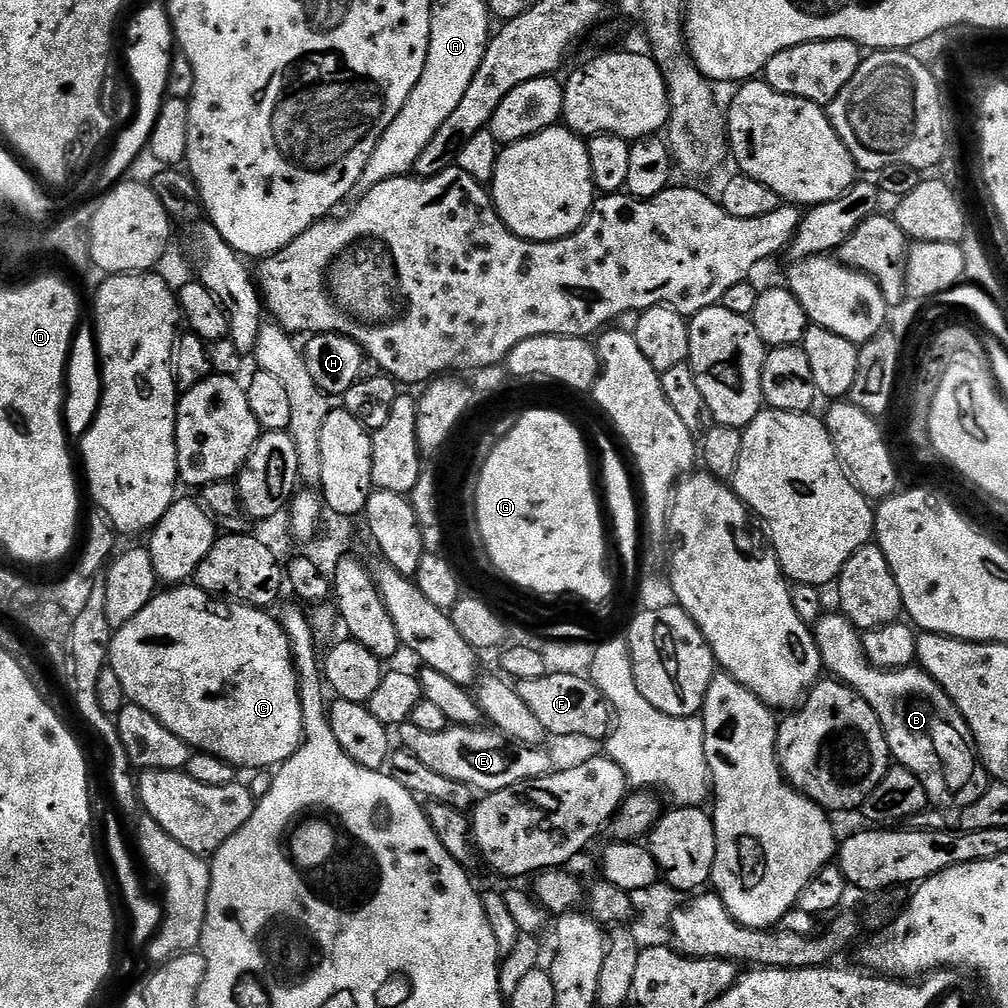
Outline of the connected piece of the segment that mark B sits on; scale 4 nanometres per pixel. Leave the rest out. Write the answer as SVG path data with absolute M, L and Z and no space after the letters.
M825 614L814 625L816 645L820 657L824 659L825 669L840 683L853 688L865 702L878 714L888 739L888 749L892 751L893 761L901 768L909 768L922 782L929 801L940 810L959 810L978 802L982 798L984 789L990 783L990 777L976 751L972 732L962 718L958 706L938 686L934 677L919 666L885 670L875 668L864 656L864 642L861 633L844 615Z

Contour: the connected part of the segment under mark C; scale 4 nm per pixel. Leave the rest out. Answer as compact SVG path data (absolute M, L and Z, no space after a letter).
M172 586L167 590L157 591L151 602L142 610L138 610L138 614L134 614L134 618L130 618L130 622L126 622L126 626L115 629L112 645L108 647L107 663L114 670L114 674L118 674L118 679L122 681L125 697L131 703L149 711L166 730L170 730L171 734L176 734L192 750L214 754L237 770L243 770L243 768L250 768L249 770L275 769L286 763L299 750L300 744L304 740L305 721L302 718L298 678L296 677L296 667L292 665L290 642L284 632L284 627L271 611L263 608L251 608L249 604L238 604L227 598L211 596L209 592L203 592L195 586Z

